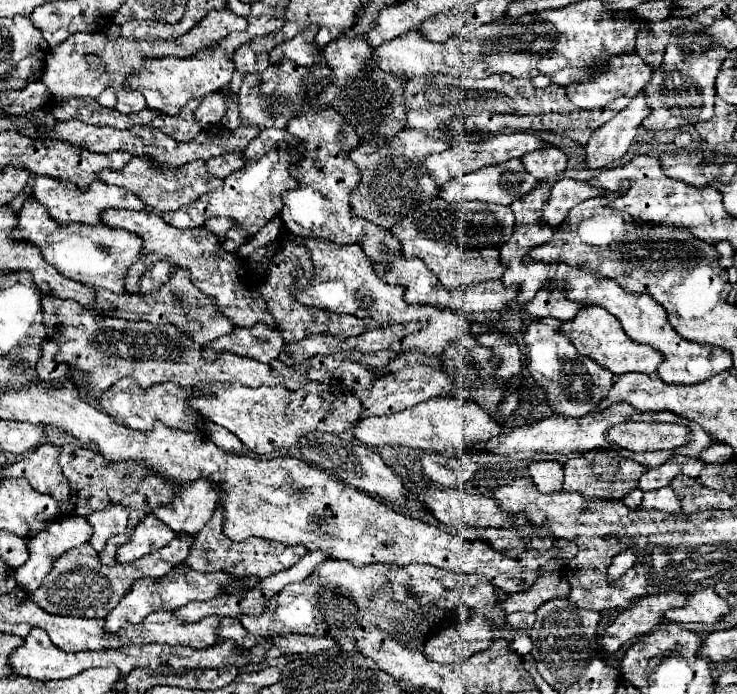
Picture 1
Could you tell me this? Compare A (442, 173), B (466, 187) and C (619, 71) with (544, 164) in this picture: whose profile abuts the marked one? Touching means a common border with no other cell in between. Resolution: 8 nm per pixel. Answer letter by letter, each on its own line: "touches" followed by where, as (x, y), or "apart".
A: touches (534, 151)
B: touches (528, 171)
C: apart

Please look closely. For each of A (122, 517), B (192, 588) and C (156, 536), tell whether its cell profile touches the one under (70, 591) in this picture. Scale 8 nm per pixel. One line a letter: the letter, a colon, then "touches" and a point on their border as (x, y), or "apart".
A: touches (92, 546)
B: touches (133, 583)
C: touches (149, 553)

